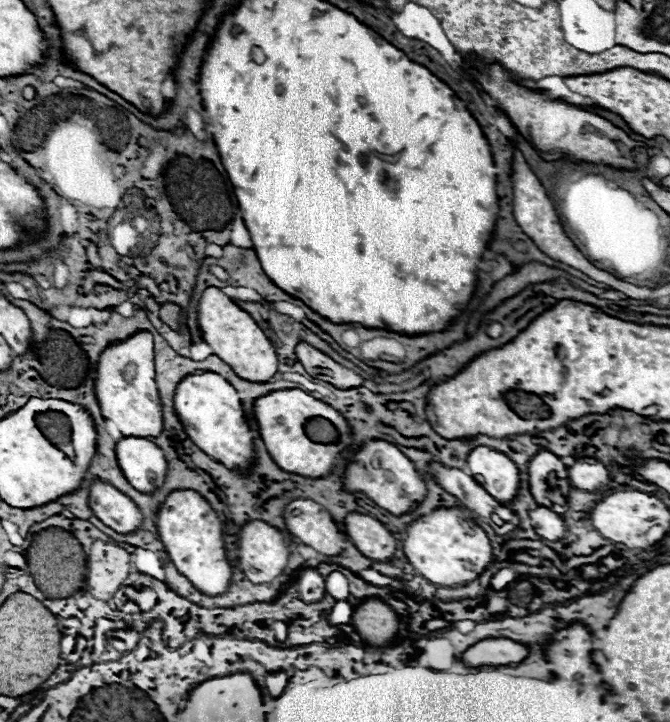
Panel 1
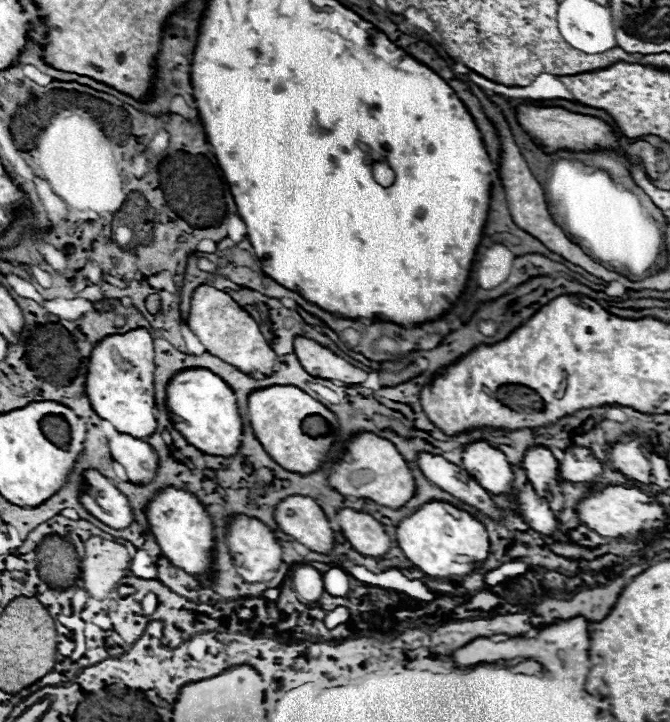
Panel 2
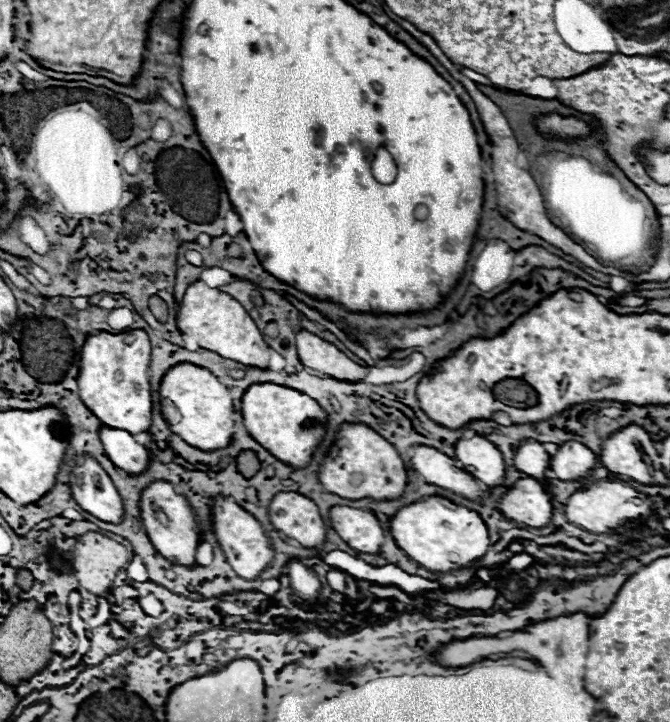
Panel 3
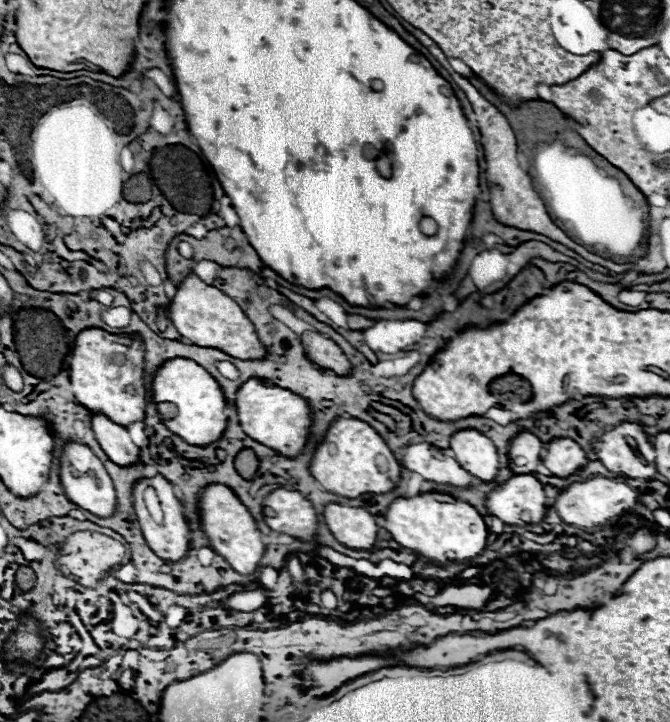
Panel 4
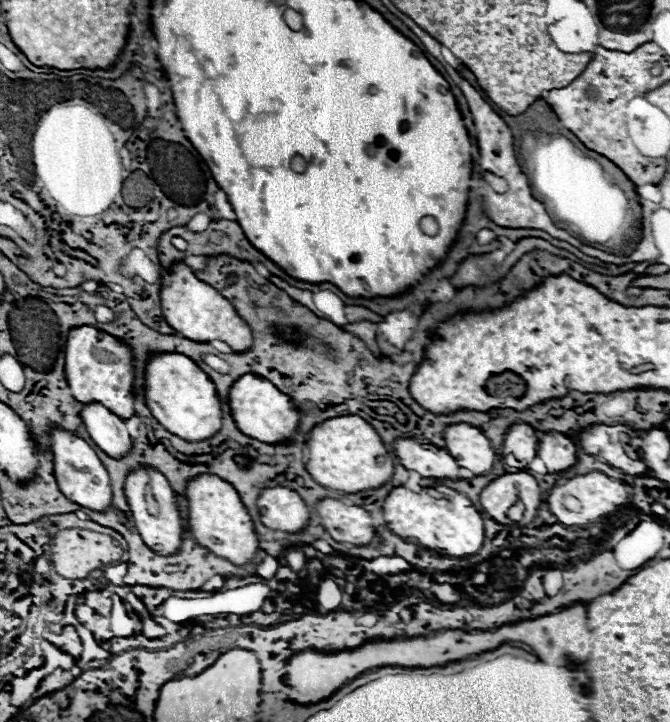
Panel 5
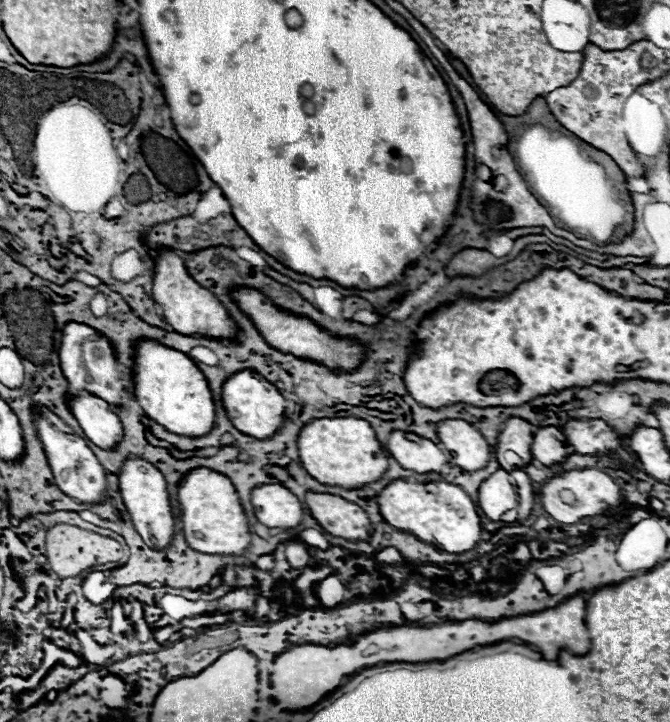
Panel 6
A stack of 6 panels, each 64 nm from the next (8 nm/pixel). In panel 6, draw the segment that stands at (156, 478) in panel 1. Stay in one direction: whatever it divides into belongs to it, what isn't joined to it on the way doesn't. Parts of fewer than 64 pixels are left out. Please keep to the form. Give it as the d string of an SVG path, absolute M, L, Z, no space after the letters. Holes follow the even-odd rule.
M74 394L70 398L70 410L82 426L88 440L104 450L112 450L124 436L120 418L112 412L110 404L92 394Z

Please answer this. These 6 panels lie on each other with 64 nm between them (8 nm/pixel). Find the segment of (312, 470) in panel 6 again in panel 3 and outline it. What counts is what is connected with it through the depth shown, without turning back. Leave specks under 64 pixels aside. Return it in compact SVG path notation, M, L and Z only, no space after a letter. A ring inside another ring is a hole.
M346 424L336 436L336 444L326 454L320 466L320 482L328 492L342 498L376 498L376 500L396 500L406 492L408 472L396 452L396 448L364 424Z

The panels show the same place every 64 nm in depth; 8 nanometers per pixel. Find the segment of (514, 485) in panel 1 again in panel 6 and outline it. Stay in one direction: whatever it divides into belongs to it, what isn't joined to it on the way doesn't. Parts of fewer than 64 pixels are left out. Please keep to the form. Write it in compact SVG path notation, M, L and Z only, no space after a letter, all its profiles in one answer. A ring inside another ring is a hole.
M444 420L440 422L438 426L438 438L440 438L440 444L446 452L450 452L452 456L452 462L456 466L460 466L462 470L468 470L468 472L476 472L476 470L482 470L486 468L488 460L490 460L490 446L488 442L484 440L484 436L468 422L464 420Z

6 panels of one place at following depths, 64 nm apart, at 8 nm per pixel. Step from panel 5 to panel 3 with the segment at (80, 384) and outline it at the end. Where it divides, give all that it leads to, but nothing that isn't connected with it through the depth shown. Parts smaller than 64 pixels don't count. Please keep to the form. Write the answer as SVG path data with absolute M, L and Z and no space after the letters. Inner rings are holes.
M144 330L122 334L100 332L90 336L80 356L80 398L108 426L128 430L130 434L148 432L152 426L152 390L148 380L150 368L150 338Z

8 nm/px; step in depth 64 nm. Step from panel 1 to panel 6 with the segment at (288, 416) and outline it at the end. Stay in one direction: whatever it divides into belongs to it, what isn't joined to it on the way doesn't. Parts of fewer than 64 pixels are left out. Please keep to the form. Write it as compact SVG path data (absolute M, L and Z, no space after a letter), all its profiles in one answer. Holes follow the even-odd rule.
M242 370L242 372L232 374L232 378L228 378L224 382L222 402L224 402L228 418L232 418L232 424L242 434L248 434L258 440L272 438L276 434L276 430L280 430L286 422L284 396L276 390L276 386L272 386L266 378L262 378L254 370Z

